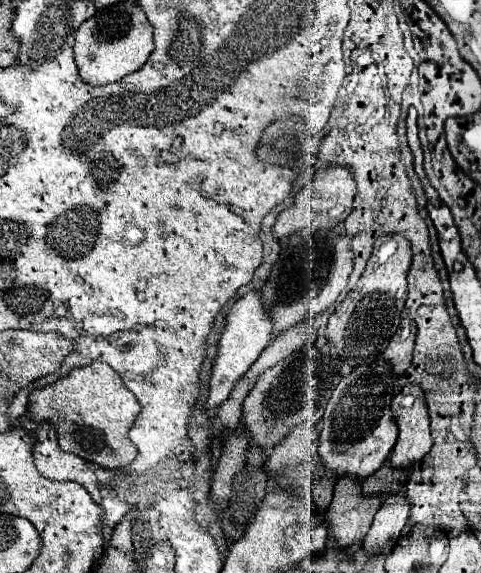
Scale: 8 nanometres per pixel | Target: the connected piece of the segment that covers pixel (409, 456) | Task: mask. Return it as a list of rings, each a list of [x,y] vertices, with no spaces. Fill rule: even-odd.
[[[417,383],[405,385],[393,399],[393,413],[399,425],[399,439],[389,459],[395,467],[411,469],[433,447],[423,389]]]

